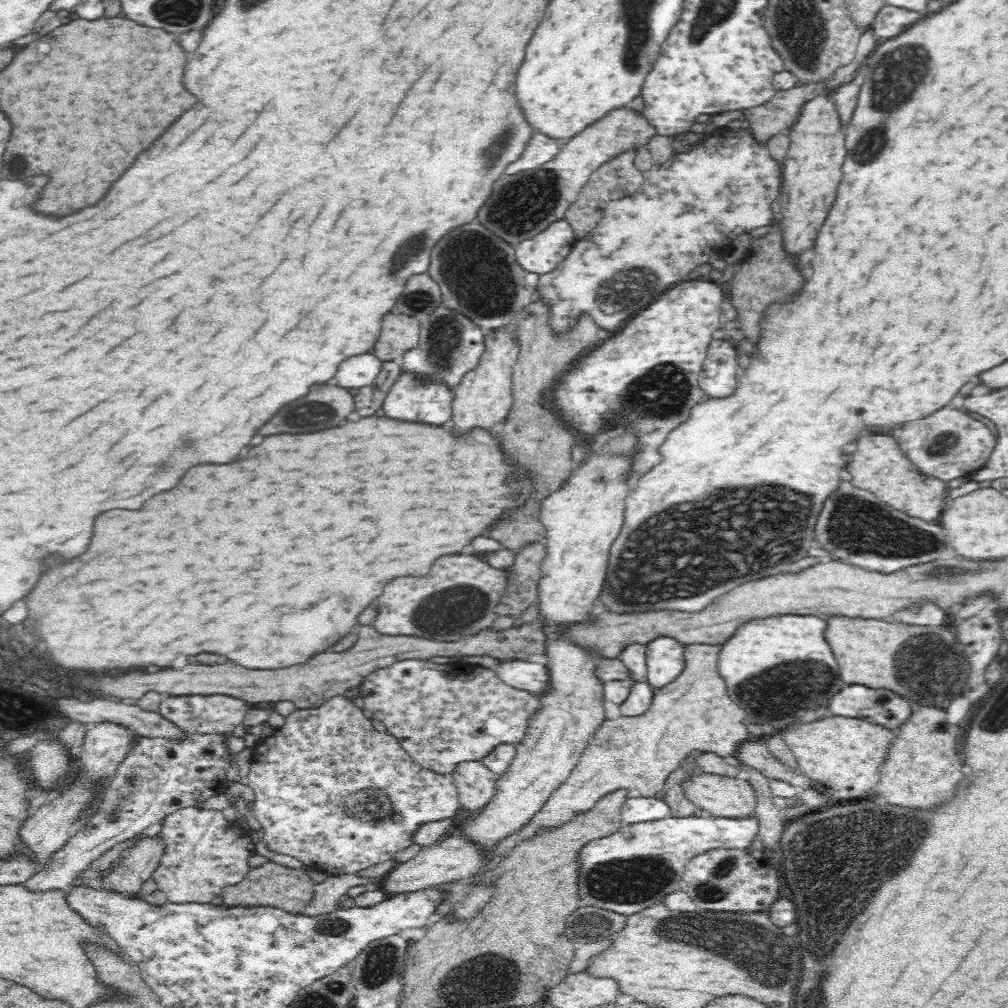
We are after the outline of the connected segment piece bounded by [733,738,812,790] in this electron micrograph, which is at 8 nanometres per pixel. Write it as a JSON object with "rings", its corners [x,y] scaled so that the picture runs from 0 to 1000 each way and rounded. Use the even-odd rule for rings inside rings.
{"rings":[[[752,732],[738,736],[728,748],[727,754],[732,754],[736,761],[755,765],[763,773],[778,774],[793,784],[806,782],[806,774],[802,770],[792,768],[792,764],[778,760],[767,744],[766,740],[760,740],[758,735],[754,736]]]}

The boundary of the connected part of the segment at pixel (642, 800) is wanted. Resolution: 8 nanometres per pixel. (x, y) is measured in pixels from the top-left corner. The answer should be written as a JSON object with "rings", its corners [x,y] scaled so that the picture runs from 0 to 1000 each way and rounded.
{"rings":[[[648,790],[622,791],[615,803],[618,817],[653,813],[666,810],[661,795]]]}

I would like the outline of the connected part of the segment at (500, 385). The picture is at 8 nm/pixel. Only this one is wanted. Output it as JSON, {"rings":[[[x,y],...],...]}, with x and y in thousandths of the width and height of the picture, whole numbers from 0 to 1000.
{"rings":[[[493,326],[485,328],[481,331],[481,346],[476,355],[476,359],[470,367],[467,367],[459,373],[458,379],[450,385],[449,396],[447,397],[447,413],[448,423],[446,423],[446,431],[448,433],[460,433],[472,425],[486,429],[490,423],[494,423],[498,417],[504,415],[509,402],[507,394],[507,379],[508,364],[513,354],[513,337],[511,331],[504,329],[502,326]]]}

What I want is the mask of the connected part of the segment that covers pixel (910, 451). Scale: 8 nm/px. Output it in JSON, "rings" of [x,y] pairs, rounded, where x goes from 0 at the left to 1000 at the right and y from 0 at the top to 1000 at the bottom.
{"rings":[[[938,403],[917,417],[895,421],[893,429],[887,435],[901,455],[915,467],[942,478],[967,469],[981,457],[987,443],[987,432],[985,424],[979,418],[955,405]]]}

